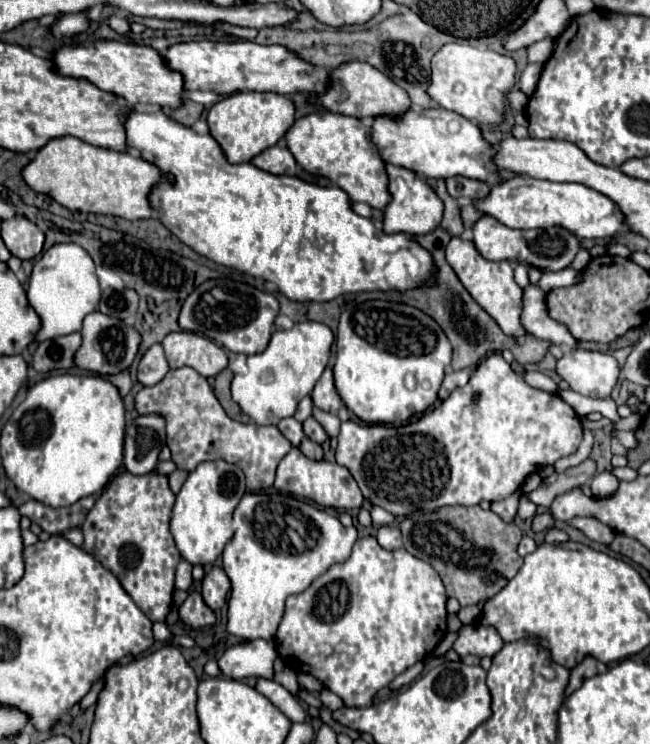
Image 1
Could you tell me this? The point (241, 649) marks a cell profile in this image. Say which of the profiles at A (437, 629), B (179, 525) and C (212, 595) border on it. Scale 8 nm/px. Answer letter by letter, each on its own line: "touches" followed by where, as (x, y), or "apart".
A: touches (276, 648)
B: apart
C: apart

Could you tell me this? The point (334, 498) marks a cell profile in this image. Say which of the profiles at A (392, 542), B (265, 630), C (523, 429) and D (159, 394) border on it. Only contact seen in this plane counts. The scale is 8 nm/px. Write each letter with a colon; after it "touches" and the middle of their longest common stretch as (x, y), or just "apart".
A: apart
B: touches (302, 498)
C: touches (354, 479)
D: touches (278, 465)

